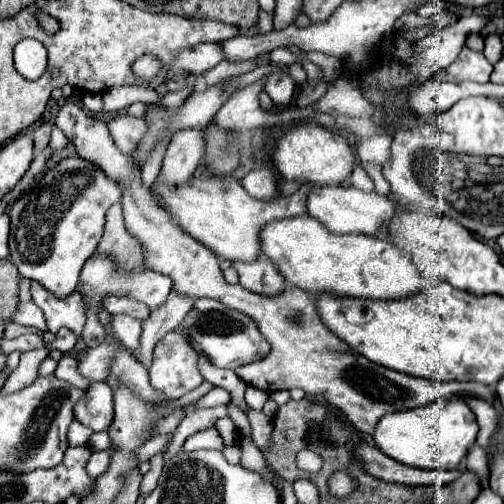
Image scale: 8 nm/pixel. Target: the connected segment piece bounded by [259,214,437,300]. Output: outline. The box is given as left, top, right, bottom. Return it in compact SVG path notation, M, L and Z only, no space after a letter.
M309 214L265 224L259 240L261 252L277 266L285 282L311 294L333 292L339 296L391 300L437 284L437 280L419 276L413 262L389 240L367 234L333 234Z

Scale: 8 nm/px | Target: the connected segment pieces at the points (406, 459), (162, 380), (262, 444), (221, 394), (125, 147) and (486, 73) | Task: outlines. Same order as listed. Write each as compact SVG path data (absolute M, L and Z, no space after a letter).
M445 398L419 406L415 410L401 410L383 416L373 432L373 440L385 456L401 464L413 468L455 470L465 458L467 448L475 442L477 430L479 426L469 406L457 398Z
M169 332L157 342L149 378L155 390L165 392L173 400L205 382L199 372L199 354L177 332Z
M247 410L247 418L251 422L251 430L253 430L253 442L261 452L269 452L271 446L271 432L273 432L273 422L269 416L265 416L263 412L253 412Z
M213 388L207 396L203 396L197 404L195 404L195 410L203 410L203 408L213 408L213 406L219 406L219 404L229 404L231 402L231 396L227 390L223 388Z
M119 116L119 118L111 120L107 126L109 126L109 132L113 134L113 140L117 142L117 148L127 156L131 156L135 152L133 146L137 146L137 142L141 142L143 136L147 134L145 118Z
M465 48L457 62L449 66L447 70L441 72L439 80L447 82L463 82L463 80L473 80L473 82L487 82L493 72L493 66L485 60L483 54L475 54L473 50Z

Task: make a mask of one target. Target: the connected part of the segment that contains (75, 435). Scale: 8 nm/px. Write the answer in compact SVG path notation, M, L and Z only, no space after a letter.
M73 422L69 426L69 446L75 446L75 444L85 444L89 438L91 438L91 430L87 426L83 426L81 422Z

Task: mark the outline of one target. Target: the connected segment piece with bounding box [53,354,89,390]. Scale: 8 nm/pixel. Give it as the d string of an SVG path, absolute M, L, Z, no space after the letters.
M65 354L65 356L59 360L53 376L61 378L61 380L77 386L77 388L83 388L83 390L89 388L89 380L85 380L83 376L79 376L79 372L77 372L77 360L75 360L73 356L69 356L69 354Z

